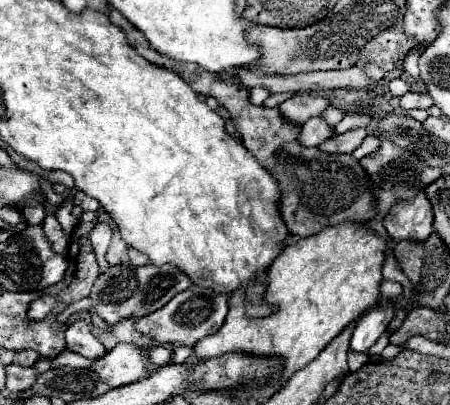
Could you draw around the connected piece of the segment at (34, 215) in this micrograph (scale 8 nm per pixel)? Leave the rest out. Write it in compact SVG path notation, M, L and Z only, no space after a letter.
M25 204L23 216L25 216L27 224L41 224L41 222L43 222L43 218L45 218L45 210L43 210L41 206L35 206L35 208L31 208L29 204Z

